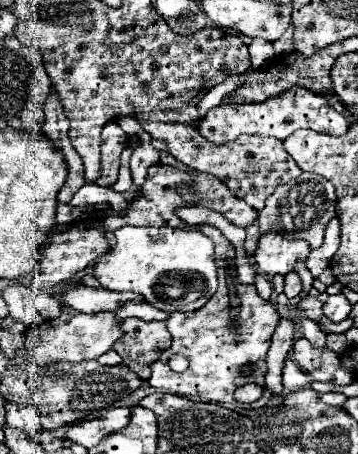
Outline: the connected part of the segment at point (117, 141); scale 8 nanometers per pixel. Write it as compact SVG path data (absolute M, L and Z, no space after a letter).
M108 123L102 129L102 177L100 183L110 187L118 179L120 151L126 147L126 133L120 125Z

